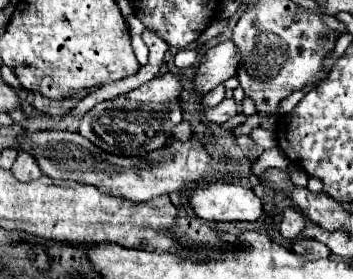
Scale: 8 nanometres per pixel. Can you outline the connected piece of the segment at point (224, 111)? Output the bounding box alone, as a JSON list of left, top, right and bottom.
[203,100,235,124]

